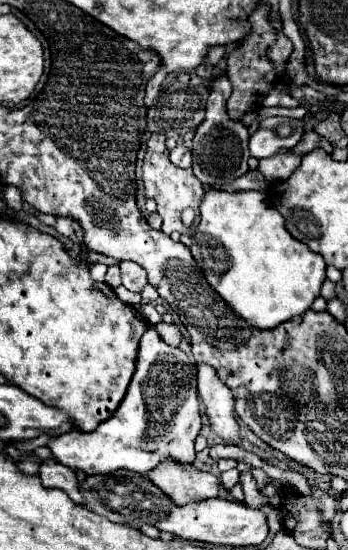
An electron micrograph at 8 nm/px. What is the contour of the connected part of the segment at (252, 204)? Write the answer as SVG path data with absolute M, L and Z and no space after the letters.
M207 190L199 210L201 220L197 224L197 232L193 234L191 254L201 266L207 282L245 322L263 330L275 328L277 324L283 324L293 316L301 316L313 304L325 280L325 260L319 254L313 254L305 244L301 244L287 232L283 216L271 206L269 198L263 192Z

